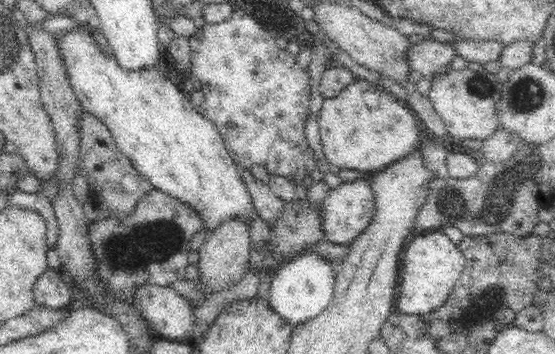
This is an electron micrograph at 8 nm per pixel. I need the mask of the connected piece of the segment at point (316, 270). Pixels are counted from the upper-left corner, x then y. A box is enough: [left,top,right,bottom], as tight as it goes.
[268,253,336,328]

